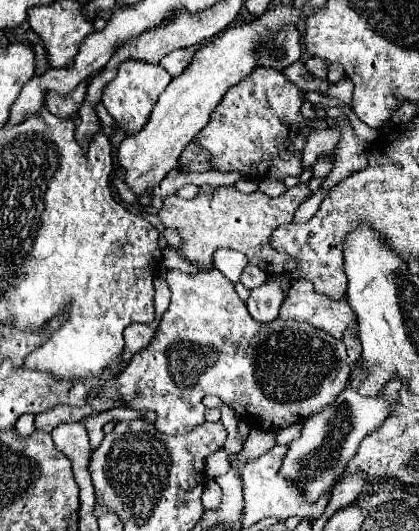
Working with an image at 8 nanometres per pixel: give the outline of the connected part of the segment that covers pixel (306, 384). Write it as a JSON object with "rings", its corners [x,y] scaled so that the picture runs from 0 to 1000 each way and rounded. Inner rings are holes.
{"rings":[[[408,508],[399,516],[399,535],[413,550],[408,576],[389,591],[379,618],[370,625],[365,644],[327,663],[308,689],[270,716],[260,716],[236,738],[227,753],[208,753],[208,765],[131,765],[107,780],[84,783],[88,810],[117,814],[155,795],[189,795],[203,783],[251,776],[270,768],[270,757],[284,753],[303,768],[351,776],[375,776],[370,806],[389,817],[446,817],[465,802],[484,798],[484,746],[508,742],[523,746],[542,765],[551,765],[570,787],[589,798],[613,798],[623,810],[671,810],[695,798],[728,791],[776,765],[790,765],[800,750],[814,742],[819,727],[833,716],[838,689],[862,674],[862,652],[852,629],[852,614],[823,621],[819,637],[790,637],[790,629],[766,625],[761,618],[704,603],[652,603],[637,610],[609,606],[585,576],[585,569],[566,557],[556,535],[523,508],[480,508],[456,520],[427,508]]]}

